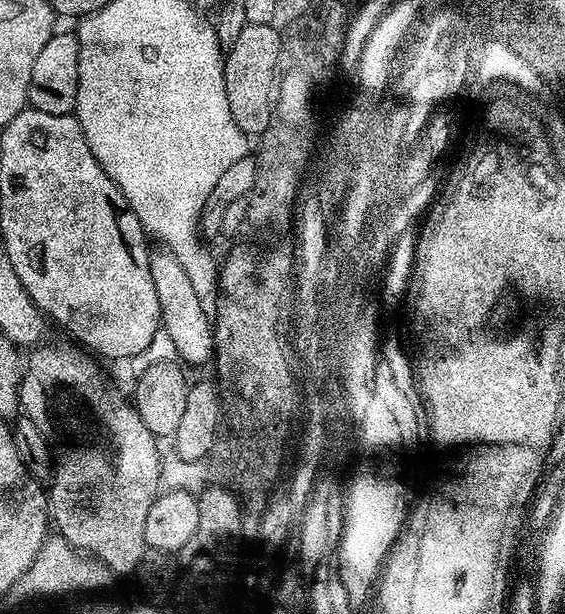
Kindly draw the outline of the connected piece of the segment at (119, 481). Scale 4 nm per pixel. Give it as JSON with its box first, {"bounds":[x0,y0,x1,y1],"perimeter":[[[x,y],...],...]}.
{"bounds":[20,342,162,577],"perimeter":[[[44,342],[33,347],[27,353],[24,377],[20,383],[20,406],[23,415],[30,417],[34,422],[34,426],[38,426],[38,430],[42,430],[42,434],[48,439],[48,445],[52,447],[54,467],[52,469],[50,491],[48,492],[48,503],[50,505],[50,520],[55,531],[71,548],[91,556],[93,560],[100,561],[109,572],[120,577],[126,575],[127,572],[135,573],[139,569],[140,560],[146,551],[144,542],[146,514],[150,511],[150,506],[156,501],[157,495],[162,488],[162,485],[160,485],[160,452],[156,449],[158,440],[157,437],[150,434],[150,430],[146,430],[142,418],[136,412],[135,403],[129,397],[127,400],[114,385],[108,384],[107,378],[100,373],[99,366],[95,364],[97,361],[87,351],[81,350],[71,343],[68,344],[47,344],[47,342]]]}

